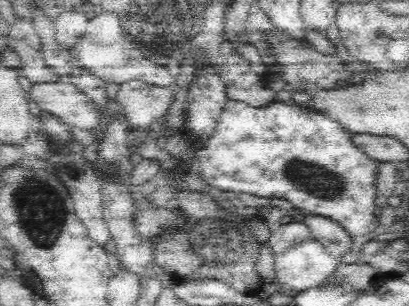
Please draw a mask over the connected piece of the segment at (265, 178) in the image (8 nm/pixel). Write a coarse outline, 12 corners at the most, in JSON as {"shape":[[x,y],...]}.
{"shape":[[229,99],[206,184],[374,226],[382,164],[330,115]]}

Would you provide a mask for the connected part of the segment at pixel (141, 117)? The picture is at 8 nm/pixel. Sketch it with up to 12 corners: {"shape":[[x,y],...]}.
{"shape":[[119,85],[117,102],[131,130],[148,130],[176,102],[172,86]]}

